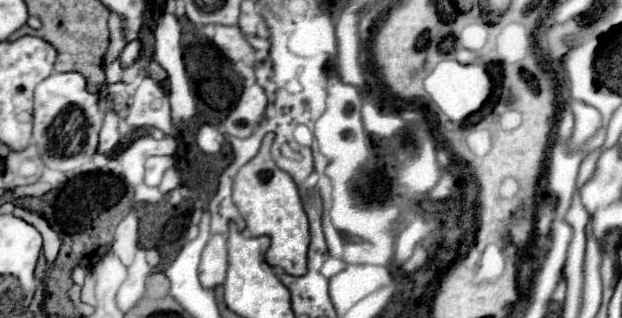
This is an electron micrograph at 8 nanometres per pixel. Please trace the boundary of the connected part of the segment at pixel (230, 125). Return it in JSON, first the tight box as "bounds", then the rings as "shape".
{"bounds":[226,85,266,137],"shape":[[[250,85],[244,89],[238,105],[226,119],[226,133],[232,137],[248,137],[264,115],[266,93],[260,85]]]}

